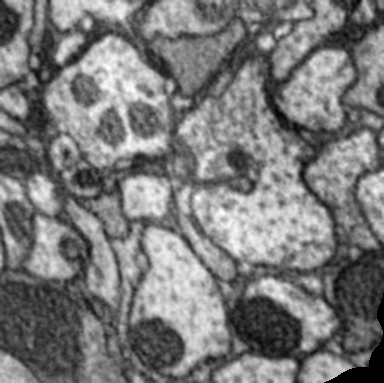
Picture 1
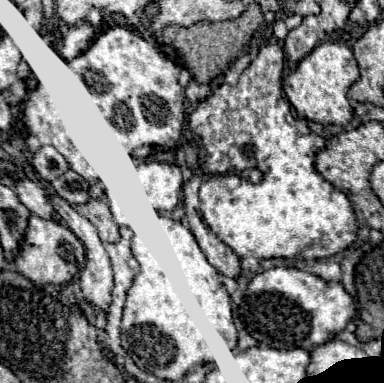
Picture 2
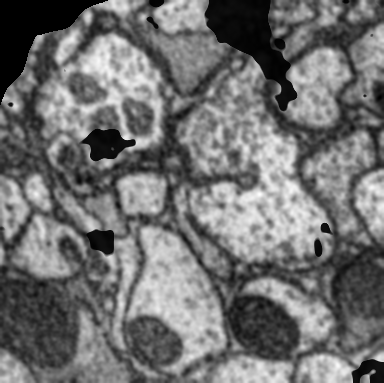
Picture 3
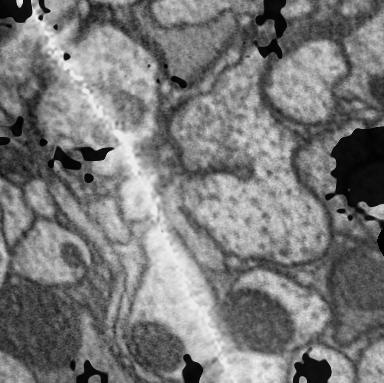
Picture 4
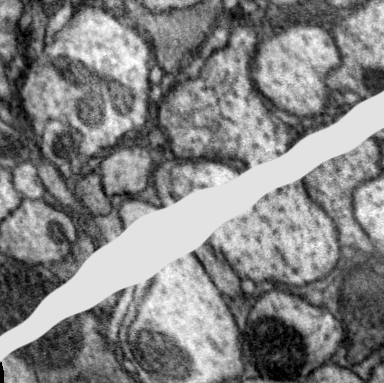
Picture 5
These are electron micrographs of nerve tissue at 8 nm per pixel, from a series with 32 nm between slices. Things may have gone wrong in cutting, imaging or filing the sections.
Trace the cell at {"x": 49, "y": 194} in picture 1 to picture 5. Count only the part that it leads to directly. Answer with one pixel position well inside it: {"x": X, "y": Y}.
{"x": 29, "y": 186}

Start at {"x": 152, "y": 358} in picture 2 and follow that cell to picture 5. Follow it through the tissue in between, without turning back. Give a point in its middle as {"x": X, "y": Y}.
{"x": 184, "y": 337}

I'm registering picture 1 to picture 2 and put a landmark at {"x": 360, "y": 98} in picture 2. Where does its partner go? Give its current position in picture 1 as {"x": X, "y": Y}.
{"x": 354, "y": 103}

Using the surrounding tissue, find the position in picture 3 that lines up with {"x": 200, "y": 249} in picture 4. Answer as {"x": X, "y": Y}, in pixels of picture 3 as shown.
{"x": 205, "y": 255}

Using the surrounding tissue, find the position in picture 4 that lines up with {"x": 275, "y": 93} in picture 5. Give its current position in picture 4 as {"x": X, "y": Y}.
{"x": 283, "y": 104}

